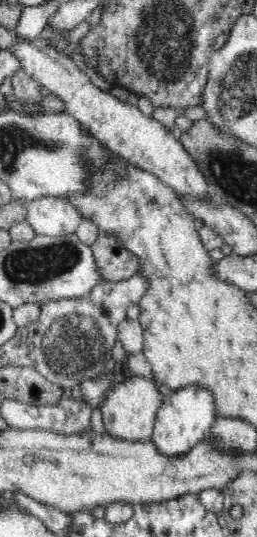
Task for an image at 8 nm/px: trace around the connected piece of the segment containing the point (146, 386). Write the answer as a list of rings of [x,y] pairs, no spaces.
[[[144,376],[120,377],[106,392],[102,406],[102,418],[106,434],[132,442],[151,440],[153,424],[162,404],[162,397],[154,381]]]

